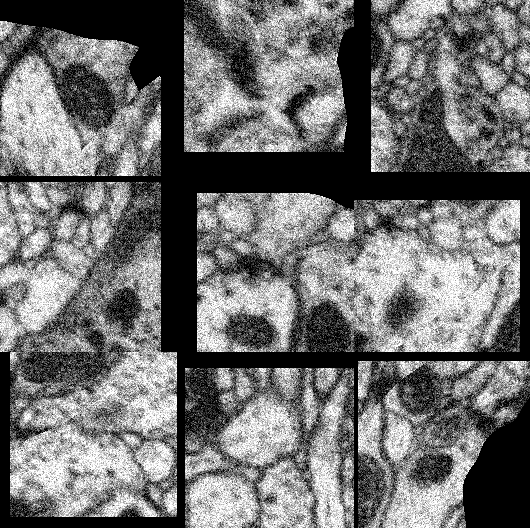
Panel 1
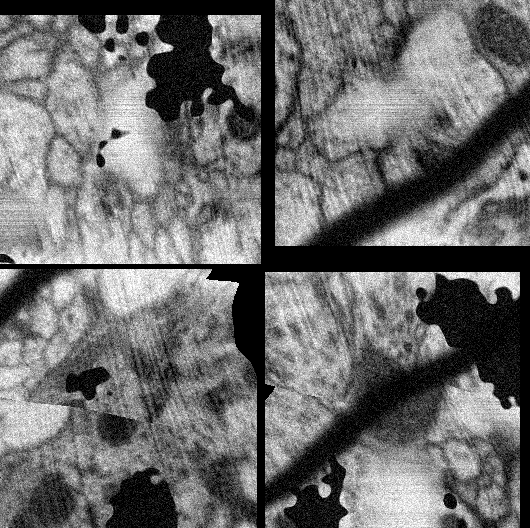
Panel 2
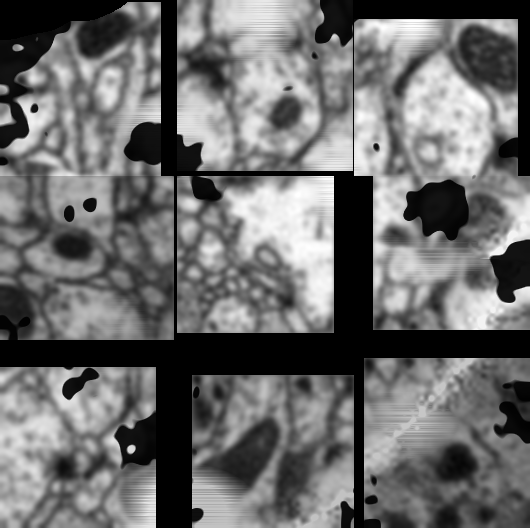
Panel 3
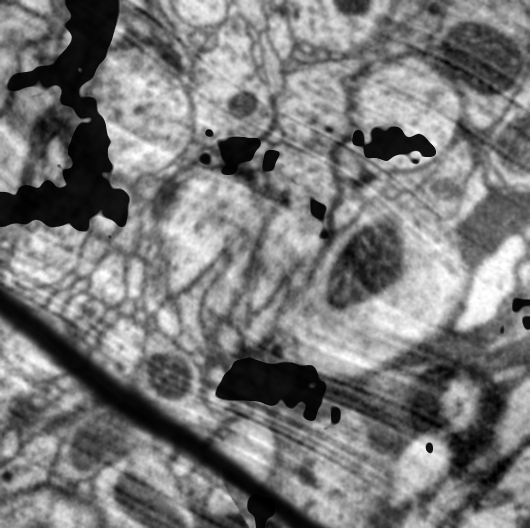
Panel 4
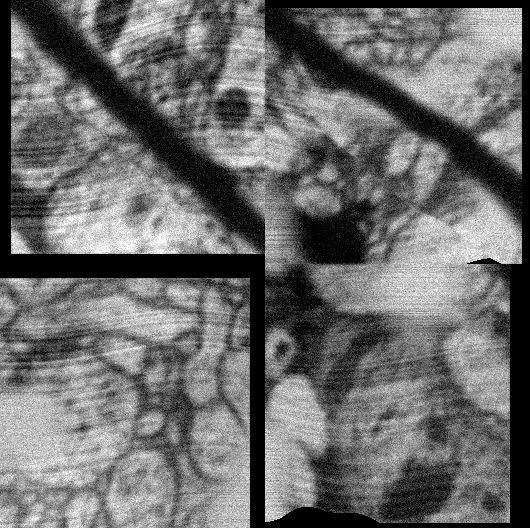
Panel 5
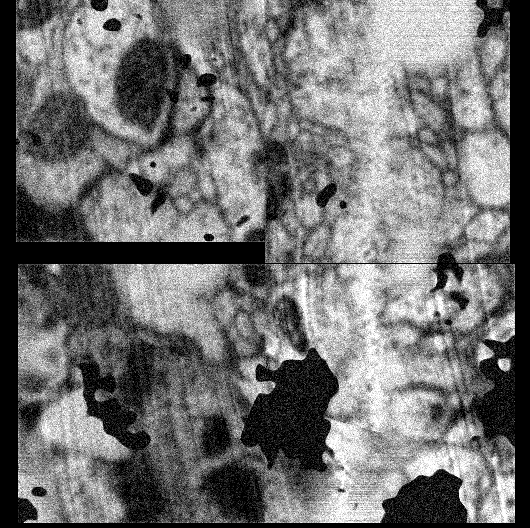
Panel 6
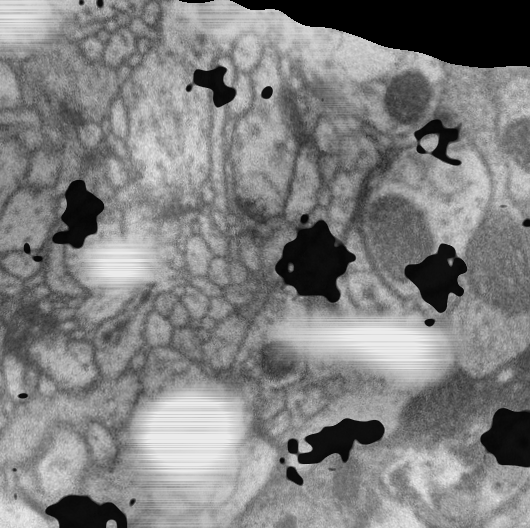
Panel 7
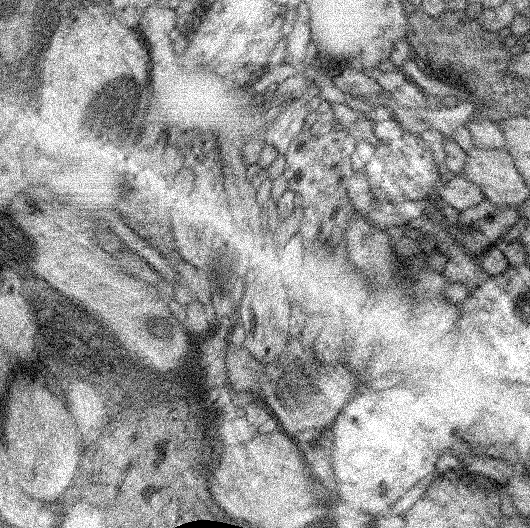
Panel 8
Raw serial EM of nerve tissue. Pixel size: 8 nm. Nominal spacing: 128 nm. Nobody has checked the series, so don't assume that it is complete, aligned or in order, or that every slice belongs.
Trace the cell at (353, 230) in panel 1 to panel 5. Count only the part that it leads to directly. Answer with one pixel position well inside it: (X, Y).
(197, 29)

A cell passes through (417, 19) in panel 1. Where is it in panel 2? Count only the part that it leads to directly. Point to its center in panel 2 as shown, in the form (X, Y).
(65, 165)

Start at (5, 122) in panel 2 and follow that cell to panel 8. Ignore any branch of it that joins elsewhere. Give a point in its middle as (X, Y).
(490, 170)

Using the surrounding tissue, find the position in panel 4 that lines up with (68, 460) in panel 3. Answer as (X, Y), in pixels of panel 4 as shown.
(20, 407)

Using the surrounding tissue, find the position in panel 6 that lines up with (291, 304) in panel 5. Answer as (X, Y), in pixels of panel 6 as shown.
(60, 314)

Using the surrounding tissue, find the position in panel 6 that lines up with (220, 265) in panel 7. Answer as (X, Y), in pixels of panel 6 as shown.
(285, 156)

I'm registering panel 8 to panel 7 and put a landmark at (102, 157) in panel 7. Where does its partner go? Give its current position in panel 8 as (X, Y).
(413, 81)

